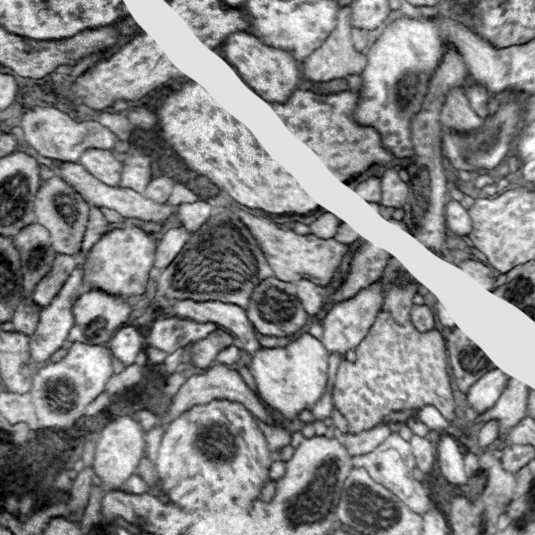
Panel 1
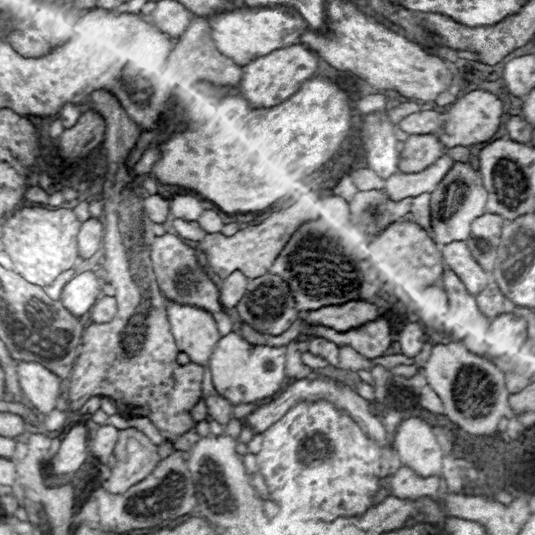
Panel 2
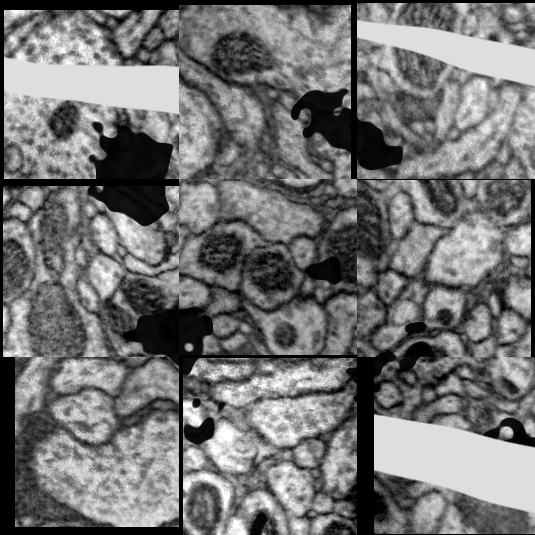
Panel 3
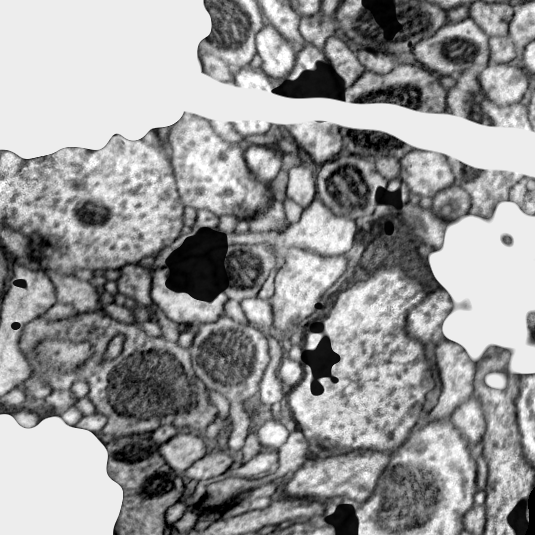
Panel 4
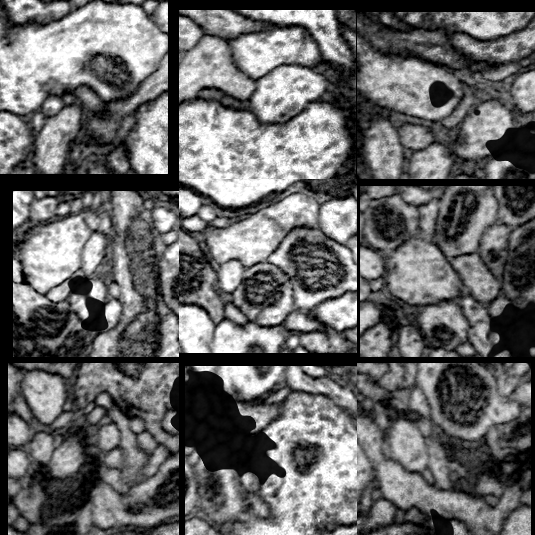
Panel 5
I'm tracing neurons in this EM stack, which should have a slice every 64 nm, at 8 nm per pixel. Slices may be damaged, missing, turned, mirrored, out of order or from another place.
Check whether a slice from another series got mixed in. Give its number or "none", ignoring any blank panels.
none

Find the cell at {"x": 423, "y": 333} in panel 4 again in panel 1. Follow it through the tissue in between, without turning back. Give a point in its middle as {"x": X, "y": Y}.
{"x": 271, "y": 74}

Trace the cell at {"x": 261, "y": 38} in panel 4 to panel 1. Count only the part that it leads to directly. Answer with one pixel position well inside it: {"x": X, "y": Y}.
{"x": 97, "y": 318}

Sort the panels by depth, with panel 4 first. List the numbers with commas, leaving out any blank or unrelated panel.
4, 3, 5, 2, 1

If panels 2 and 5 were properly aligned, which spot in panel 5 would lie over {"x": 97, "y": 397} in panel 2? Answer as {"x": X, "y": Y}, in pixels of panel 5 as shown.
{"x": 98, "y": 398}

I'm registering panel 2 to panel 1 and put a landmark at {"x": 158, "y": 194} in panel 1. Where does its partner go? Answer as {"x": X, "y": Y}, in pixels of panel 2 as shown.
{"x": 363, "y": 183}

